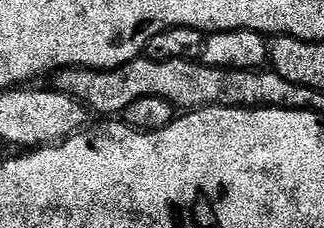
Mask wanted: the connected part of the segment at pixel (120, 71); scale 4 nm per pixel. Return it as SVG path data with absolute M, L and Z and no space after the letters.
M142 57L140 59L136 59L135 61L131 61L127 65L123 65L122 67L116 67L115 69L111 69L110 71L96 71L93 67L65 67L59 72L56 72L52 76L51 79L51 87L52 90L58 91L59 93L67 93L71 97L75 97L79 100L80 103L84 105L84 107L89 108L92 112L97 114L97 111L101 115L101 117L117 117L125 112L127 109L127 105L131 105L135 101L139 101L139 97L163 97L169 104L174 107L174 109L180 109L182 112L186 111L195 111L198 107L203 107L214 102L213 99L213 75L214 72L210 69L206 63L200 61L194 61L192 59L150 59L148 57Z

